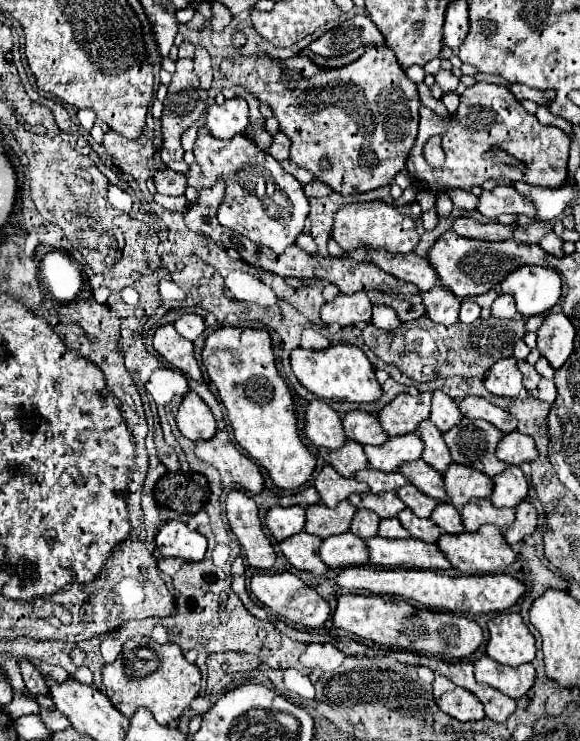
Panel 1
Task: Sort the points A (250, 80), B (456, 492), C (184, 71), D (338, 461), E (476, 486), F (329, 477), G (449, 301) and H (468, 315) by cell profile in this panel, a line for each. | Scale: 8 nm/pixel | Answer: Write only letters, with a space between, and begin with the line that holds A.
A
B E
C
D
F
G
H

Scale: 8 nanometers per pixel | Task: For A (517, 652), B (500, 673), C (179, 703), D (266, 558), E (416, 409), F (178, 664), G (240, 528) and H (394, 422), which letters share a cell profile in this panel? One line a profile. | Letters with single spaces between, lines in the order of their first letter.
A
B
C F
D G
E H

